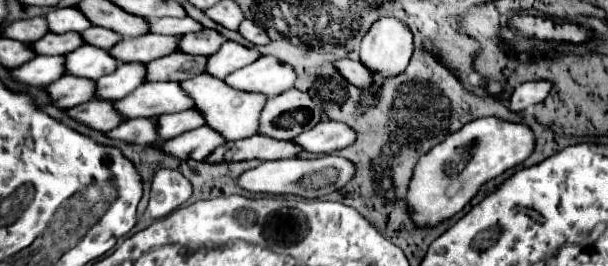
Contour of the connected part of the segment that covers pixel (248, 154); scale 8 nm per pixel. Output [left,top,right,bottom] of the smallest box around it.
[205,135,301,161]

